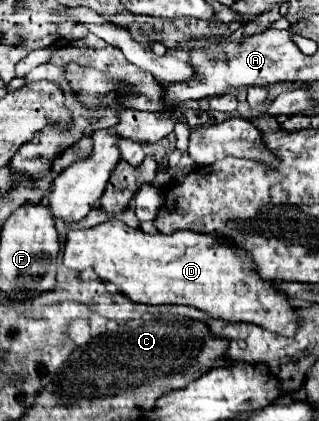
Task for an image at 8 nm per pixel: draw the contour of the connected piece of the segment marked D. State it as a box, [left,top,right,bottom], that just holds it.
[63,219,299,337]

